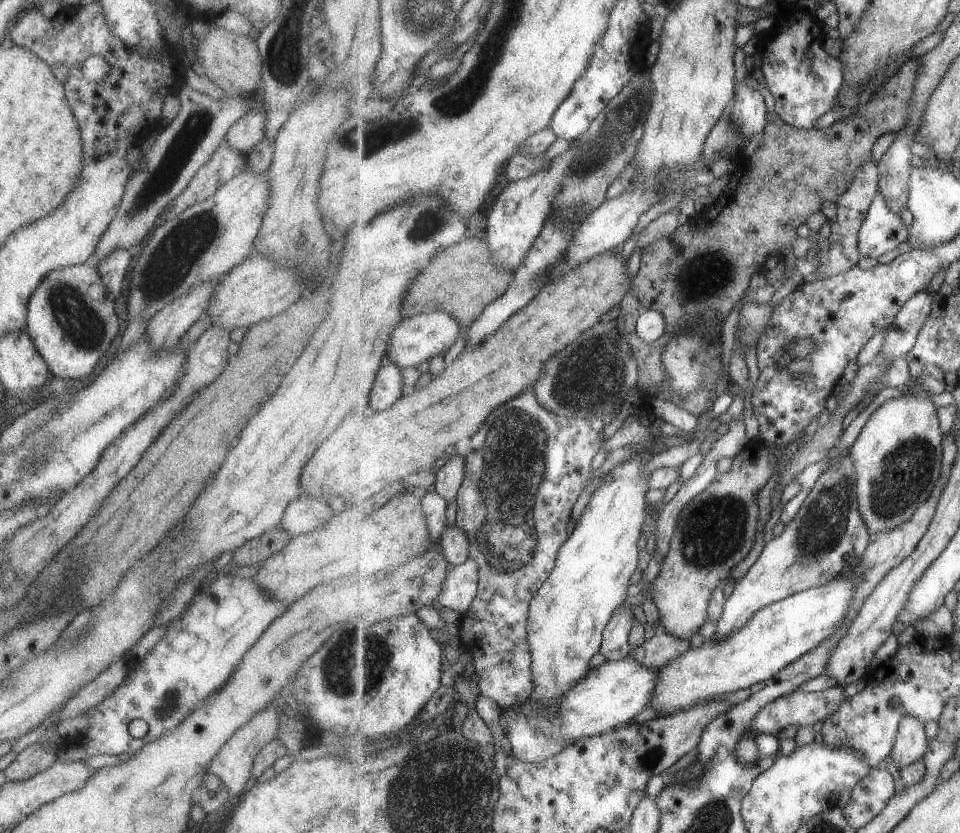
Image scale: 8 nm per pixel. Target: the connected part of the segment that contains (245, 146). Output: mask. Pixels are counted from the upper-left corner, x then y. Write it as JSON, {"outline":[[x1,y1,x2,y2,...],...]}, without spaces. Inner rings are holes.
{"outline":[[250,109,227,130,224,139,238,152,250,155,253,147,264,138,265,122,264,113,257,109]]}

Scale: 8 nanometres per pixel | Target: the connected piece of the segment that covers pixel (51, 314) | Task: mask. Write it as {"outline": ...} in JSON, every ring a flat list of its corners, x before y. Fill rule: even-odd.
{"outline":[[118,249,96,265,91,261,56,269,38,285,27,306,25,332,31,338,35,351,48,367,49,374,65,380,87,380,105,356,119,330,113,312,114,299,123,292,130,256],[89,286,105,287,106,298,89,298]]}

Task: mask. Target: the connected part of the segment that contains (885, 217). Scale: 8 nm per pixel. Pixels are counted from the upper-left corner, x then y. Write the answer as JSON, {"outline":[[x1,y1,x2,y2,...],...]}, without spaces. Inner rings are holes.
{"outline":[[879,190,868,211,866,222,862,225,860,231,859,251,862,257,879,258,885,252,896,250,899,244,903,244,909,239,909,236,910,232,907,226,903,224,899,215,890,208,886,197]]}

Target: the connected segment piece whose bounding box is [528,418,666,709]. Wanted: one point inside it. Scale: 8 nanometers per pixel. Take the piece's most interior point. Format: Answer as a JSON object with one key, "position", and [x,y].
{"position":[567,621]}

